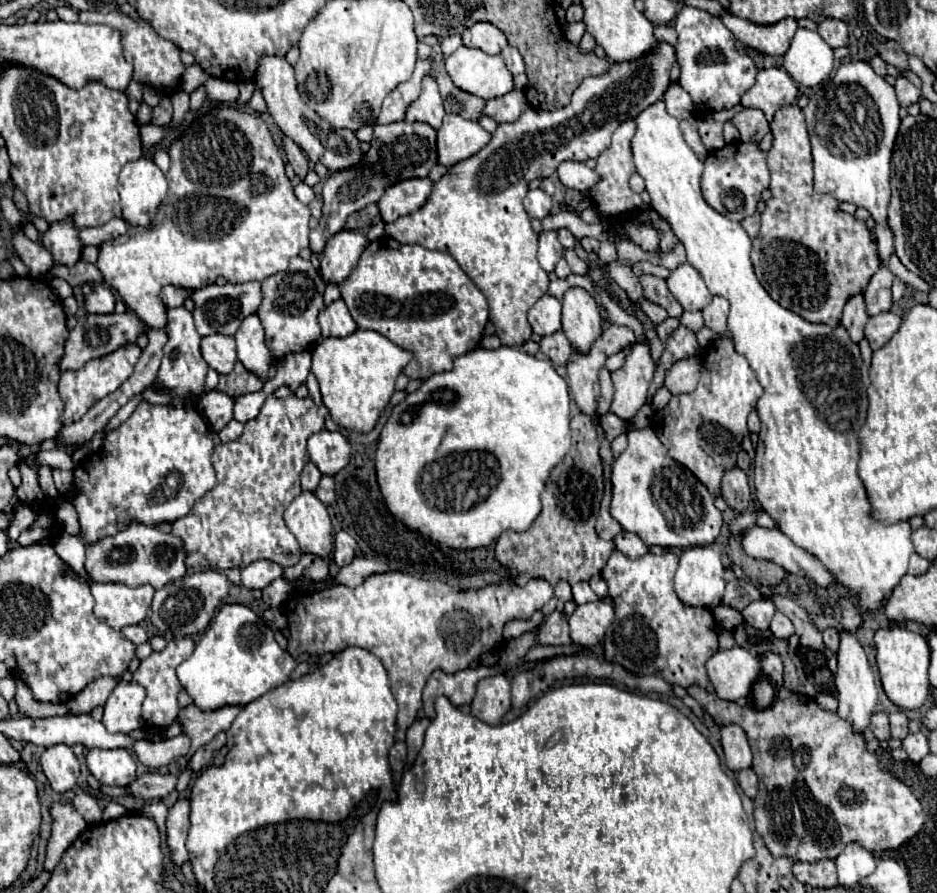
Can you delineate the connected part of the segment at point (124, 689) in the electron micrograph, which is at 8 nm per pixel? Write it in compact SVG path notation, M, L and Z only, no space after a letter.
M117 683L113 693L109 695L107 703L103 705L103 725L111 733L131 733L145 725L141 717L141 703L143 703L143 687L135 683Z

